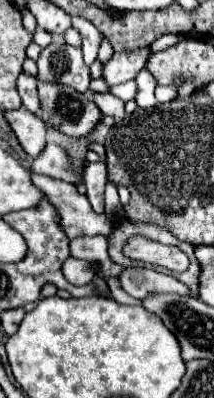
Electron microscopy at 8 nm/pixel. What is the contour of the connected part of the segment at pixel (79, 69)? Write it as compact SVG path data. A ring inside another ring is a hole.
M53 42L41 50L37 66L39 66L39 80L69 84L77 92L87 92L89 88L91 76L79 48Z

